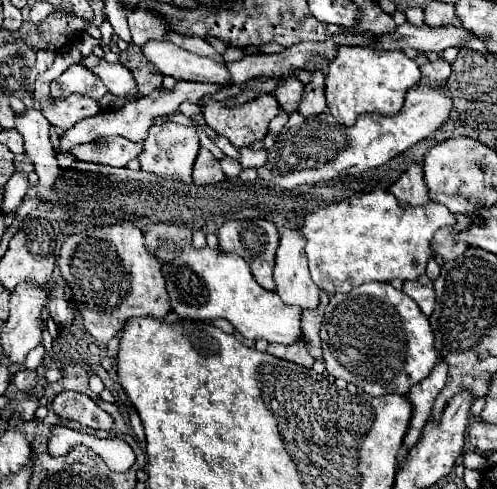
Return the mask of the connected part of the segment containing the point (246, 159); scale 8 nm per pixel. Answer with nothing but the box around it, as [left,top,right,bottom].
[239,148,269,168]

